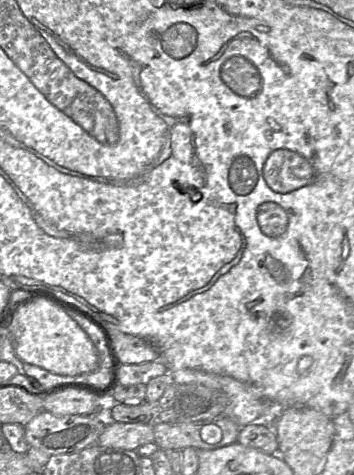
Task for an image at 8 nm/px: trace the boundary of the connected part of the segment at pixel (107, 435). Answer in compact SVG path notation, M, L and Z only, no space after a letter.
M109 423L100 435L97 444L103 447L137 450L154 442L152 423Z

